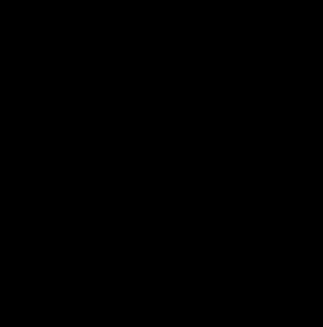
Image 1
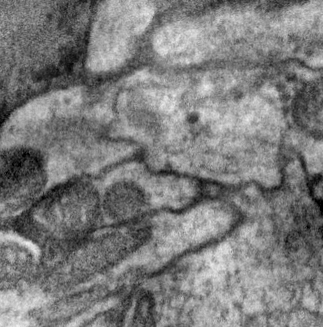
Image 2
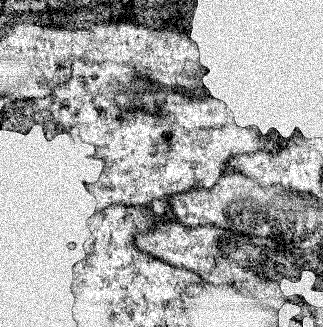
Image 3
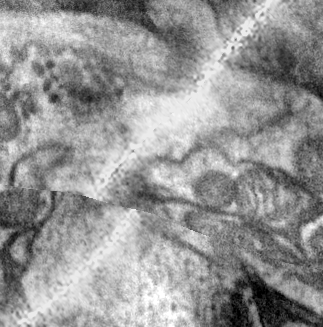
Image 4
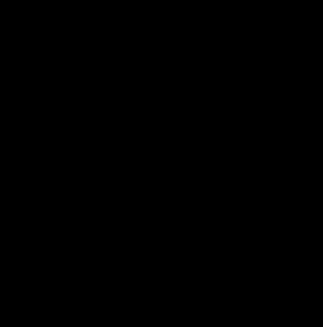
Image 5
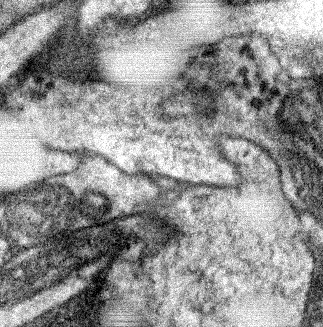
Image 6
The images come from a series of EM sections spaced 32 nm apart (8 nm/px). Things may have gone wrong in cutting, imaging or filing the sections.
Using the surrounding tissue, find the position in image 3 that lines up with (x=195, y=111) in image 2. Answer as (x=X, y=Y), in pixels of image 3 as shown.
(x=163, y=130)

